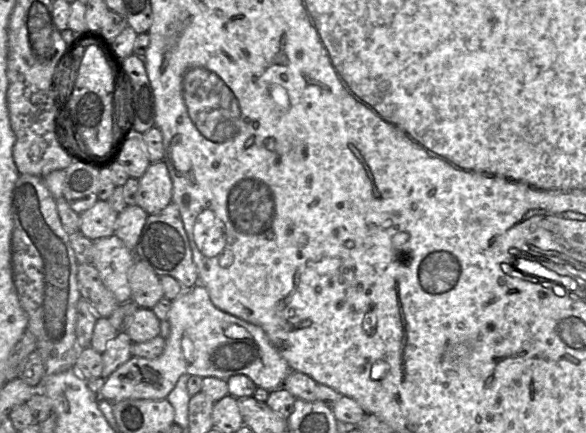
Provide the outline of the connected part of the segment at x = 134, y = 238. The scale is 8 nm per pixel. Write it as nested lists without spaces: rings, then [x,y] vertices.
[[[127,205],[118,214],[114,235],[121,239],[128,249],[134,251],[147,217],[148,213],[140,206]]]

